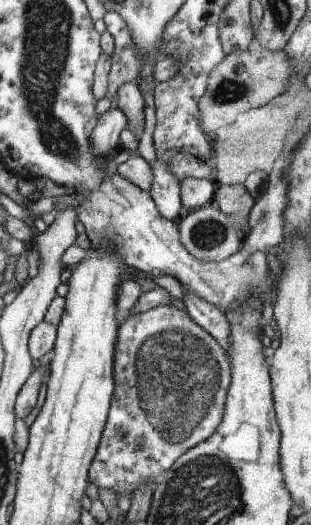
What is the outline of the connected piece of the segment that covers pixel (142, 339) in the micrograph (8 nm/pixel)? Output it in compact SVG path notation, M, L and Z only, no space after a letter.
M163 305L133 315L119 329L115 351L116 390L98 455L91 463L90 482L123 495L133 495L143 483L157 483L165 471L189 449L207 441L225 413L231 381L230 358L222 342L199 325L188 311Z

